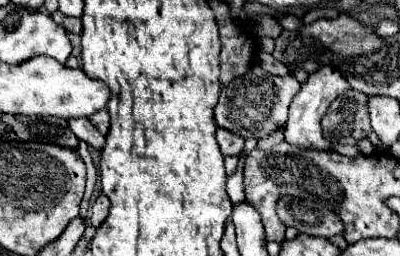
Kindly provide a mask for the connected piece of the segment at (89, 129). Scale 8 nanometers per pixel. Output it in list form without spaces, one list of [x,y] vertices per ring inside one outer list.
[[[70,118],[68,124],[70,124],[72,132],[76,134],[76,138],[88,142],[88,144],[94,146],[96,150],[100,150],[100,148],[104,146],[104,136],[102,136],[102,134],[100,134],[92,124],[90,124],[88,118],[74,118],[74,120]]]

